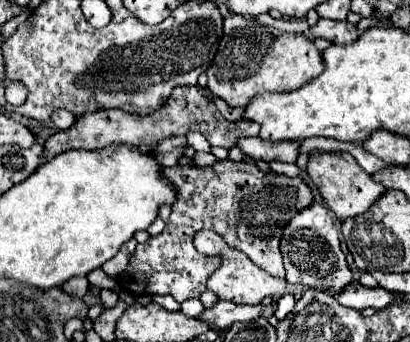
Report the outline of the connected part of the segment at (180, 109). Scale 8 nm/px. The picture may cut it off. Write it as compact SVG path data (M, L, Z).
M177 86L165 106L161 106L157 112L143 118L135 114L127 114L123 110L99 110L95 114L75 116L75 124L71 128L57 132L45 142L43 162L49 162L57 154L71 148L101 150L111 144L129 144L143 154L153 154L159 140L177 136L177 134L187 134L187 132L199 132L209 140L211 146L223 146L231 150L237 144L237 140L243 138L243 122L227 122L219 114L215 104L209 100L205 90L199 90L195 86Z

